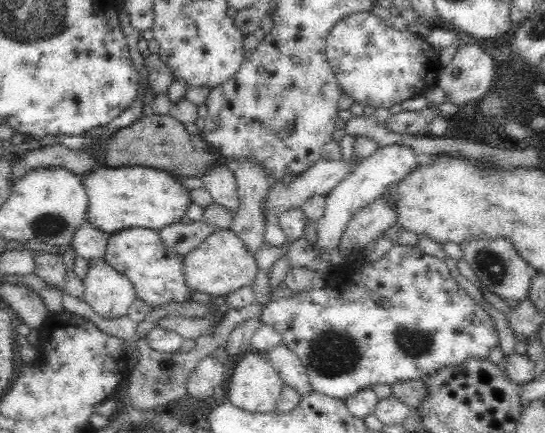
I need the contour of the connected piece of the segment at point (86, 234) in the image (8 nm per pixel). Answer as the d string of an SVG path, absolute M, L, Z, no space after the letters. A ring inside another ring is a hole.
M84 221L74 233L71 244L75 248L76 254L84 260L100 258L100 256L104 256L110 235L110 233L92 227L88 221Z

